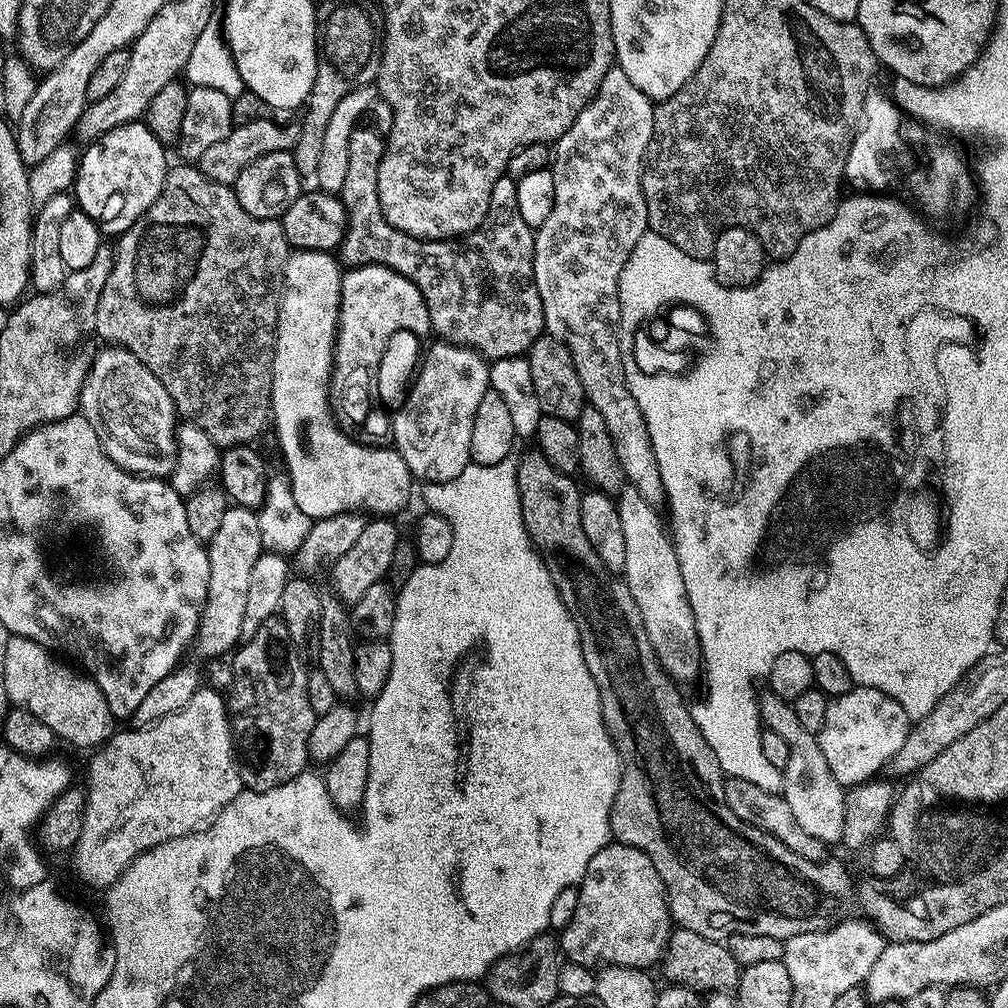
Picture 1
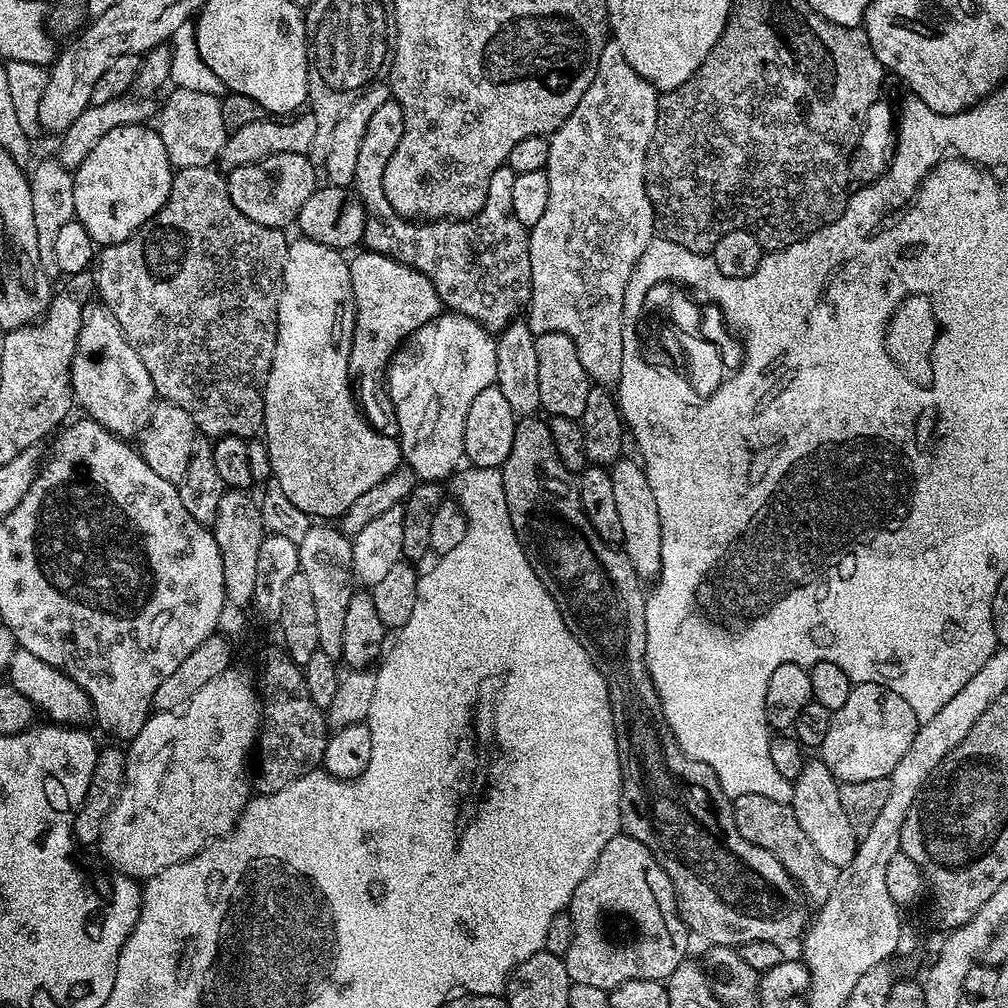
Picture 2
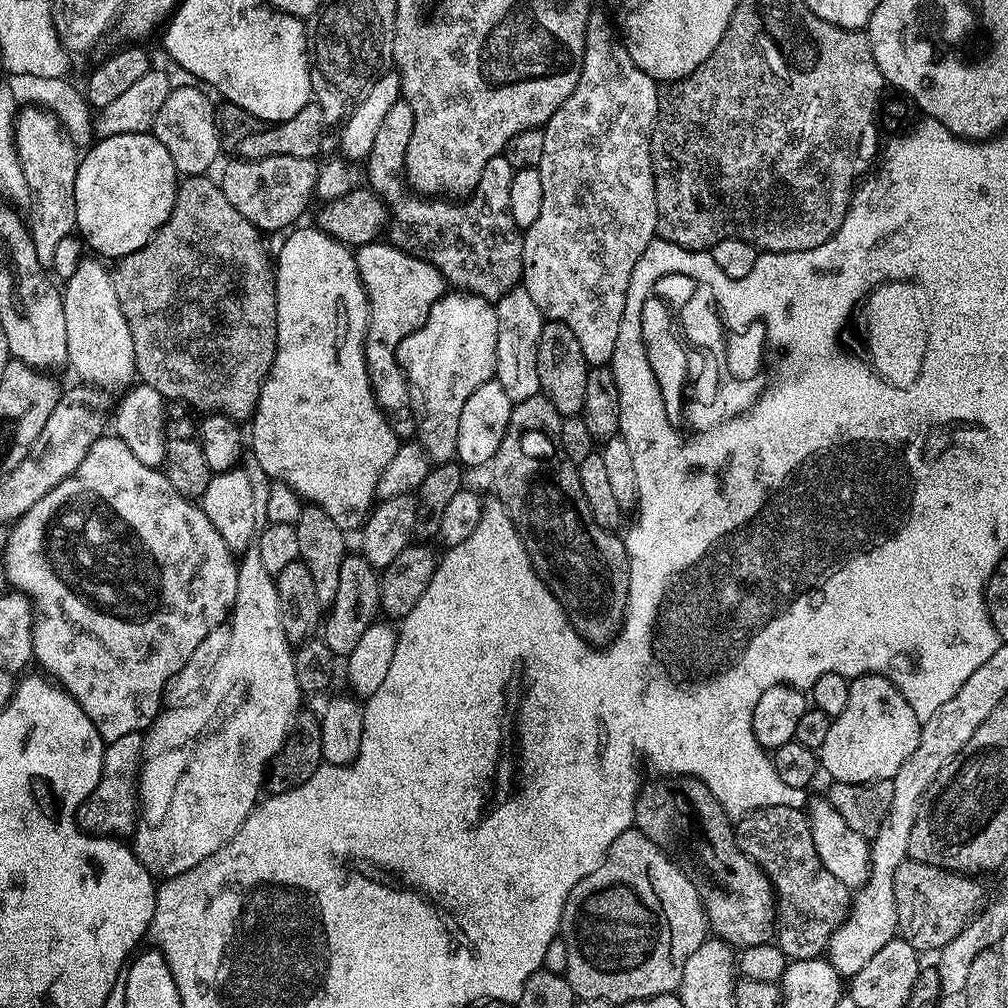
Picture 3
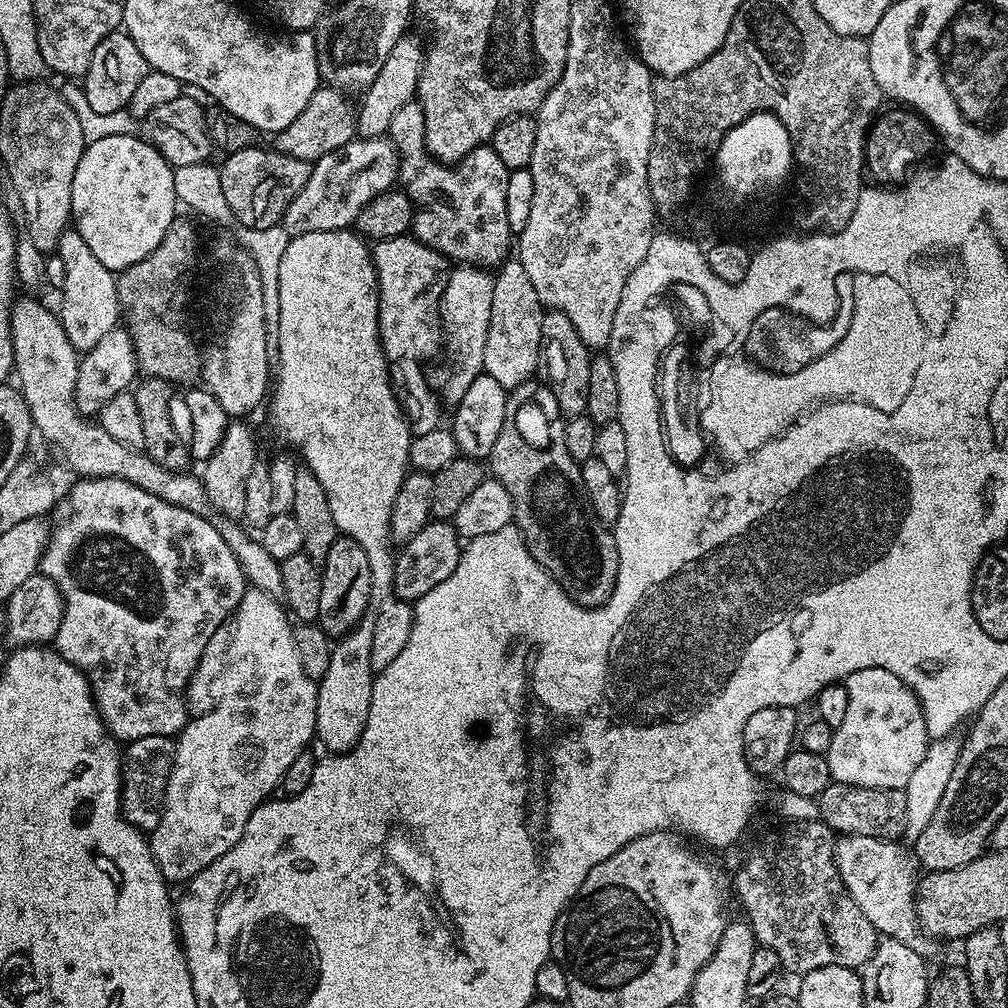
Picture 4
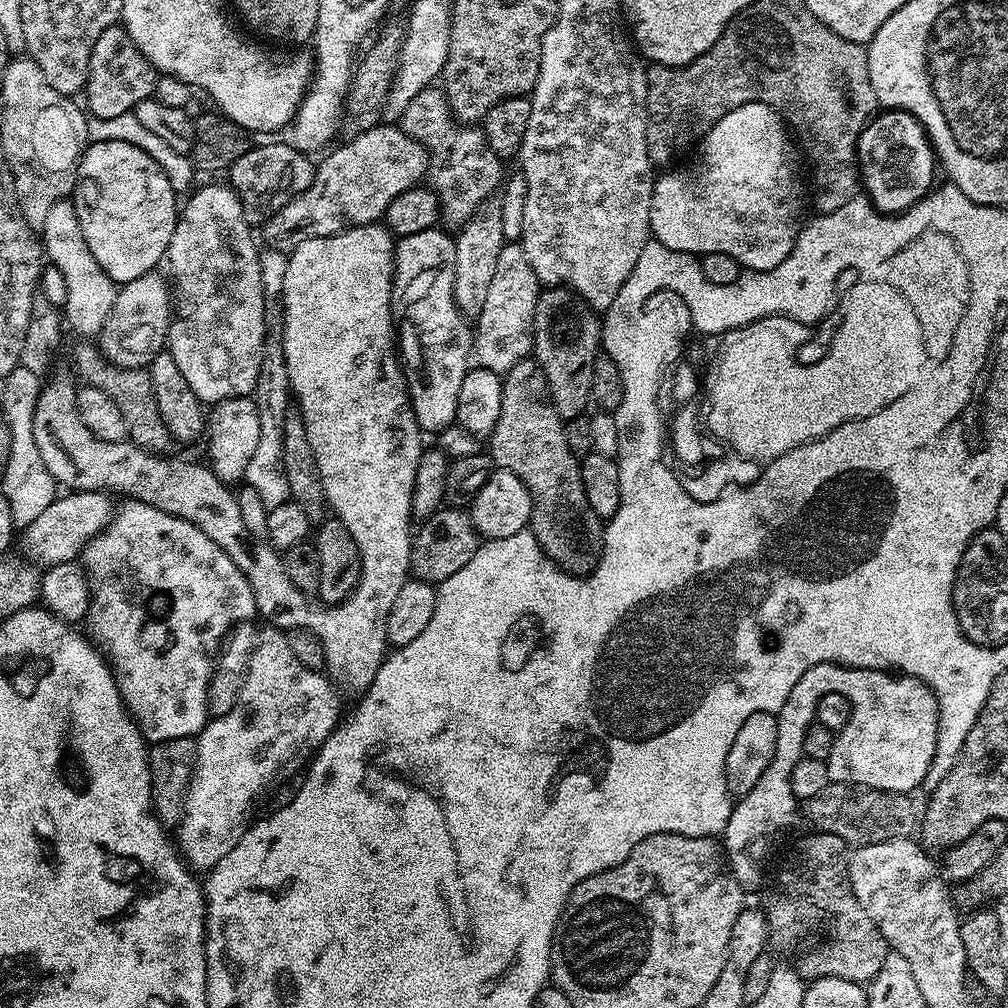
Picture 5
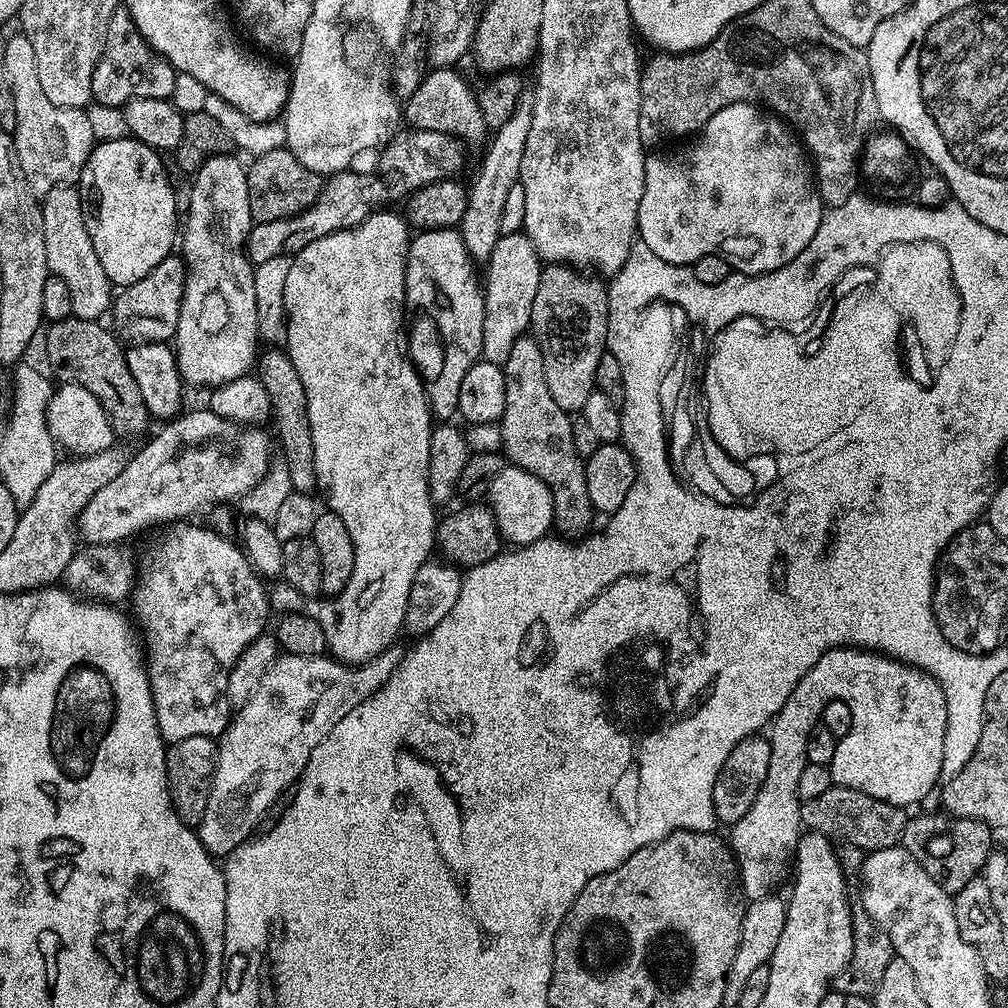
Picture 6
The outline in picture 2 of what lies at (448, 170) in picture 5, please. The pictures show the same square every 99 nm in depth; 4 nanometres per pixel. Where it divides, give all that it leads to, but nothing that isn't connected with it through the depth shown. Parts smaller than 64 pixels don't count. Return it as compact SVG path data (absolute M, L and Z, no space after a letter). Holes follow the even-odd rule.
M389 99L374 110L374 118L370 118L370 126L366 126L366 138L360 140L358 148L358 170L354 181L354 191L364 204L366 226L364 227L363 247L369 252L377 252L397 260L399 264L409 264L414 270L426 274L438 294L441 305L449 313L465 316L478 322L493 334L499 334L517 319L516 316L525 311L532 302L532 275L530 274L530 250L528 249L529 229L518 222L514 215L514 178L516 172L507 166L494 170L490 174L490 190L482 210L469 220L430 220L417 222L407 216L398 214L394 206L390 206L390 198L386 198L386 190L382 186L382 174L386 174L386 162L390 162L390 154L398 146L404 129L402 106Z

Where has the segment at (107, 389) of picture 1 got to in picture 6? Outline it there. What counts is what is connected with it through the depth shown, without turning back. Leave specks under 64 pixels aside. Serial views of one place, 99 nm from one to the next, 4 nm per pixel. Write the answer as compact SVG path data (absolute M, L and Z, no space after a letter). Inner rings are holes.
M59 184L42 197L42 230L46 234L49 273L66 282L72 314L79 320L99 321L100 315L103 312L105 315L112 307L114 285L106 278L106 270L102 270L102 262L98 262L98 254L94 254L94 242L90 242L90 234L86 234L79 187Z

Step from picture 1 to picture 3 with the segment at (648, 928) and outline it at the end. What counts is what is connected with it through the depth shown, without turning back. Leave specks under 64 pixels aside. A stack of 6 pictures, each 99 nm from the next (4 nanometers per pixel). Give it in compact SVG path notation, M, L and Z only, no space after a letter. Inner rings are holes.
M633 826L627 828L622 834L618 834L618 838L614 838L614 842L608 847L608 857L600 863L598 870L594 870L594 874L586 874L586 878L582 878L582 882L578 882L578 886L570 890L566 898L566 906L562 910L559 935L566 942L566 970L563 975L572 987L576 999L598 998L614 1006L626 1006L642 998L654 998L667 992L675 993L682 982L682 966L686 966L686 958L690 958L690 954L694 954L694 950L698 950L698 946L702 946L702 942L709 939L710 929L708 916L704 913L704 903L694 882L690 882L688 875L657 844L650 842L646 834L642 834L639 828Z

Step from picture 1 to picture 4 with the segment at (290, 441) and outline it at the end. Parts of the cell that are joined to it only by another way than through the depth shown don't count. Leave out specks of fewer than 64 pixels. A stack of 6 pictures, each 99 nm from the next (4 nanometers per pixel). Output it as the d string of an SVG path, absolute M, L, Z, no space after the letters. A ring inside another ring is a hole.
M341 230L338 232L311 232L310 234L302 234L301 236L293 236L289 239L286 250L282 254L282 262L278 266L278 306L280 313L278 314L278 334L274 338L274 344L280 347L280 373L274 376L274 391L270 396L270 404L272 400L272 424L276 427L276 432L288 444L293 444L300 451L299 459L311 470L314 478L318 478L318 482L322 482L322 490L328 492L328 501L330 502L330 514L334 514L334 522L336 523L337 533L354 538L354 542L358 542L358 546L362 546L362 550L366 550L366 554L370 558L370 582L372 583L372 595L376 598L384 598L392 592L392 583L394 582L394 566L396 565L396 556L392 545L392 535L390 534L390 510L394 510L394 498L398 498L398 490L402 486L404 477L410 471L408 463L408 451L412 445L412 430L408 426L408 417L404 415L398 398L392 389L392 379L388 376L388 363L384 357L384 351L380 345L380 327L378 326L378 310L380 309L380 291L378 290L378 282L376 281L376 267L372 261L371 247L366 243L363 236L352 230Z

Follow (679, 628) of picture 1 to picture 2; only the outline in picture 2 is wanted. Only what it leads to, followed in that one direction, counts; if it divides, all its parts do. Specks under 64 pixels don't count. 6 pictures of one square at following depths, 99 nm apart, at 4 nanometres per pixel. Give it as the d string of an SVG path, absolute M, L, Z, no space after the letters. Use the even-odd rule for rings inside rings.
M636 458L615 460L610 465L610 483L614 485L614 499L618 505L620 521L622 521L622 538L624 539L622 551L630 558L634 570L641 578L659 577L662 562L662 524L658 518L658 502L654 502L654 490L650 490L650 482L644 473L643 463Z

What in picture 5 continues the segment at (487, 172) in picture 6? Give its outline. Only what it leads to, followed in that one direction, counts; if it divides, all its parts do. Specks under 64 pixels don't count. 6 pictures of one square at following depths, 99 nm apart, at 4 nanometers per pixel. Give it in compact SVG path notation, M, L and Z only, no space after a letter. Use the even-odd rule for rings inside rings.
M485 202L480 211L475 212L459 229L460 236L455 237L454 250L454 302L460 307L460 313L466 318L480 315L486 294L490 290L490 281L494 279L494 270L498 270L498 254L505 246L502 234L500 205L496 202Z

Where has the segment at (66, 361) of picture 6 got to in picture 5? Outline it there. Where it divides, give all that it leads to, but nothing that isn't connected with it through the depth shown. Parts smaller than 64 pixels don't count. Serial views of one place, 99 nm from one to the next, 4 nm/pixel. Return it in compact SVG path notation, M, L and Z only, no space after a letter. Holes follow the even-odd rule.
M80 342L72 352L72 364L78 375L84 379L85 385L100 388L118 406L122 412L122 422L126 422L128 440L153 454L167 453L167 448L174 444L166 422L162 422L162 414L158 414L158 402L154 402L154 390L150 386L147 371L142 368L123 368L114 366L100 355L99 347L92 342Z

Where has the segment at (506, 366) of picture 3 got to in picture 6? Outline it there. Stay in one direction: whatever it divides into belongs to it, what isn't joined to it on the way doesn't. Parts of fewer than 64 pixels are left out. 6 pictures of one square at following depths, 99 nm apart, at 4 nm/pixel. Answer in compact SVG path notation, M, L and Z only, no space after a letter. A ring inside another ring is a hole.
M523 231L501 235L500 241L494 246L494 254L490 254L486 265L488 280L486 276L482 284L484 290L484 321L482 322L482 350L480 351L481 357L491 364L503 366L506 358L510 358L510 350L513 348L514 342L518 342L518 338L529 331L532 322L534 294L538 294L541 267L540 255L536 253L530 238L525 236Z

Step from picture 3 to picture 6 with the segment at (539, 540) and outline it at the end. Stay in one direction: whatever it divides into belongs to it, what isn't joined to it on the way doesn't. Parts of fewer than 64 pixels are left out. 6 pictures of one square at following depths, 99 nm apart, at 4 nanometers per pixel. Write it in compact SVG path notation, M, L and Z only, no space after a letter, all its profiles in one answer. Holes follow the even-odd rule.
M520 336L502 367L506 378L506 406L498 423L502 430L503 455L515 467L530 470L546 482L554 498L554 528L557 533L587 533L593 527L594 509L590 493L586 491L584 460L578 450L574 450L574 438L570 438L572 416L564 412L554 398L550 398L550 386L546 386L546 370L542 366L542 350L535 336Z

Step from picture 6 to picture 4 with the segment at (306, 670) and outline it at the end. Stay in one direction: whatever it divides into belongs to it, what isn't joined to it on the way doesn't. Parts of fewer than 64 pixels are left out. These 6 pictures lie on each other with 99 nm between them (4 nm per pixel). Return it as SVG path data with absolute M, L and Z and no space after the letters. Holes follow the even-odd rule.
M249 587L236 608L234 623L236 629L230 642L228 665L224 667L218 699L206 715L189 719L183 730L175 737L176 753L172 756L172 769L168 775L168 783L164 786L164 807L160 809L160 825L150 834L152 858L160 868L160 873L164 875L164 879L172 886L191 882L199 872L206 870L206 866L210 866L210 862L222 858L226 854L226 850L230 850L240 841L246 830L246 822L250 822L250 814L254 814L258 805L263 804L275 793L272 792L275 788L277 791L281 787L286 770L290 770L290 766L294 766L294 758L298 758L306 751L309 747L308 743L313 743L316 734L317 681L306 678L306 670L302 670L302 662L298 662L298 654L294 650L294 634L292 633L294 624L285 605L277 597L266 594L257 588Z

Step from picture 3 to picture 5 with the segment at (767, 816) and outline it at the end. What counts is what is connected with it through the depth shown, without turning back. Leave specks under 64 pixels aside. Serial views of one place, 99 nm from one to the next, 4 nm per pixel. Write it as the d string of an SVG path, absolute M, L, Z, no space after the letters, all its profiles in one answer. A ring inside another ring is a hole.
M813 831L811 835L801 842L800 849L793 854L792 865L781 870L776 889L768 896L768 905L763 905L771 947L788 952L798 947L800 940L807 938L808 931L819 920L828 919L832 937L828 944L810 949L801 958L798 963L800 975L805 978L846 978L846 982L867 985L874 974L882 970L882 962L886 962L890 951L888 943L874 922L870 922L858 898L854 898L848 873L849 845L844 844L842 838L834 838L834 834Z

